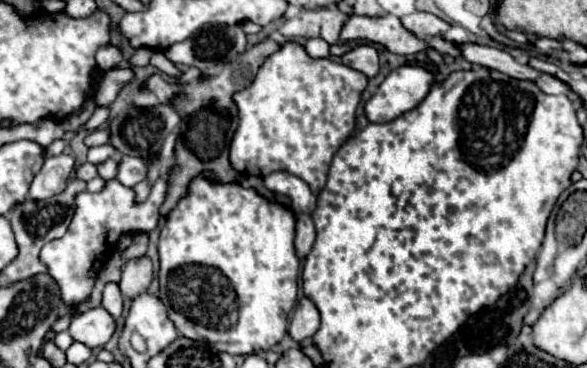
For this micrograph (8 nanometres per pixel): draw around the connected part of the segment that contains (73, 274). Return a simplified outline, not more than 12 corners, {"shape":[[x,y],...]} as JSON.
{"shape":[[165,178],[143,204],[109,180],[77,194],[67,234],[39,256],[65,308],[91,294],[121,232],[159,224]]}

